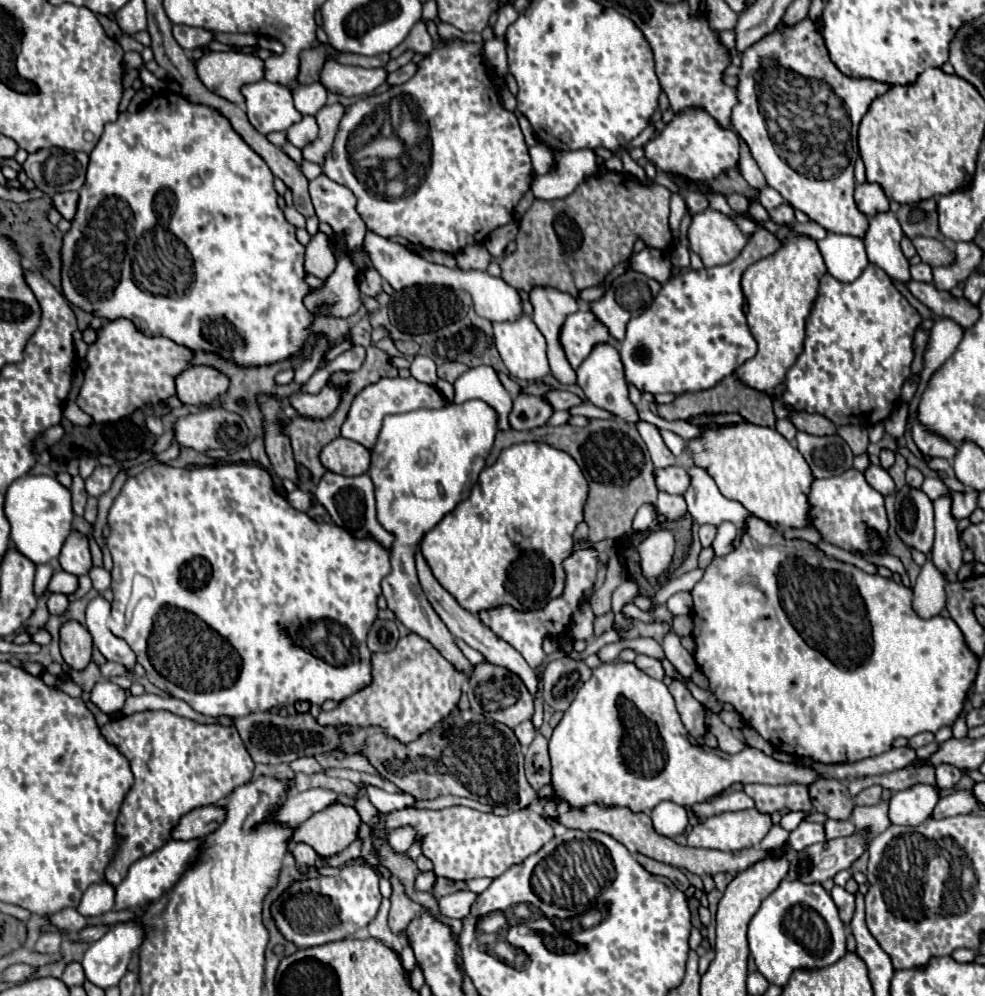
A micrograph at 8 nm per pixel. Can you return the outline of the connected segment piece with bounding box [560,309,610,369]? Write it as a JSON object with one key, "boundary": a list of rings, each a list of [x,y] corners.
{"boundary":[[[588,309],[568,315],[564,327],[560,329],[560,345],[564,347],[564,355],[572,369],[578,369],[592,347],[602,341],[610,341],[608,329],[598,323]]]}

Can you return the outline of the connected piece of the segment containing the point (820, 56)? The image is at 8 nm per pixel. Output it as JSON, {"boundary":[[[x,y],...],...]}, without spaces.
{"boundary":[[[804,19],[802,23],[798,23],[796,27],[792,29],[784,29],[782,25],[772,33],[772,35],[766,35],[762,41],[754,43],[752,47],[748,47],[744,53],[742,53],[742,65],[740,65],[740,85],[738,85],[738,105],[732,109],[732,125],[734,125],[734,131],[748,143],[750,151],[752,151],[752,157],[756,159],[760,171],[764,173],[766,177],[766,183],[776,189],[786,201],[792,203],[792,207],[800,209],[802,213],[806,213],[812,221],[820,223],[826,231],[832,231],[832,233],[846,233],[846,235],[854,235],[854,237],[860,237],[864,239],[866,231],[868,231],[868,217],[856,207],[856,201],[854,201],[854,161],[858,157],[858,147],[856,147],[856,141],[858,141],[858,125],[860,125],[860,119],[864,117],[864,113],[868,111],[870,103],[884,95],[890,87],[886,83],[878,83],[878,81],[872,81],[872,79],[848,79],[846,75],[842,75],[834,65],[832,61],[828,59],[828,51],[824,47],[824,41],[822,41],[822,35],[820,31],[816,31],[814,23],[810,19]]]}

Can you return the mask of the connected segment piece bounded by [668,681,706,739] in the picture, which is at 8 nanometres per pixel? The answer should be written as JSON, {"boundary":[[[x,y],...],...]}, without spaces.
{"boundary":[[[672,681],[672,685],[668,687],[674,701],[676,701],[676,709],[682,717],[684,727],[688,729],[688,733],[692,737],[700,737],[706,733],[706,723],[704,723],[704,709],[702,705],[692,697],[692,693],[684,687],[684,683],[680,681]]]}

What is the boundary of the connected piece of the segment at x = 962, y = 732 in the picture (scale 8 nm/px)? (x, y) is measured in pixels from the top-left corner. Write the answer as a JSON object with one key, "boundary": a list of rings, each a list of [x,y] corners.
{"boundary":[[[964,707],[964,711],[960,713],[960,717],[956,719],[956,723],[952,725],[952,733],[954,733],[954,737],[956,737],[956,739],[964,739],[964,737],[968,735],[968,725],[966,725],[966,715],[968,715],[968,711],[966,711],[966,707]]]}

